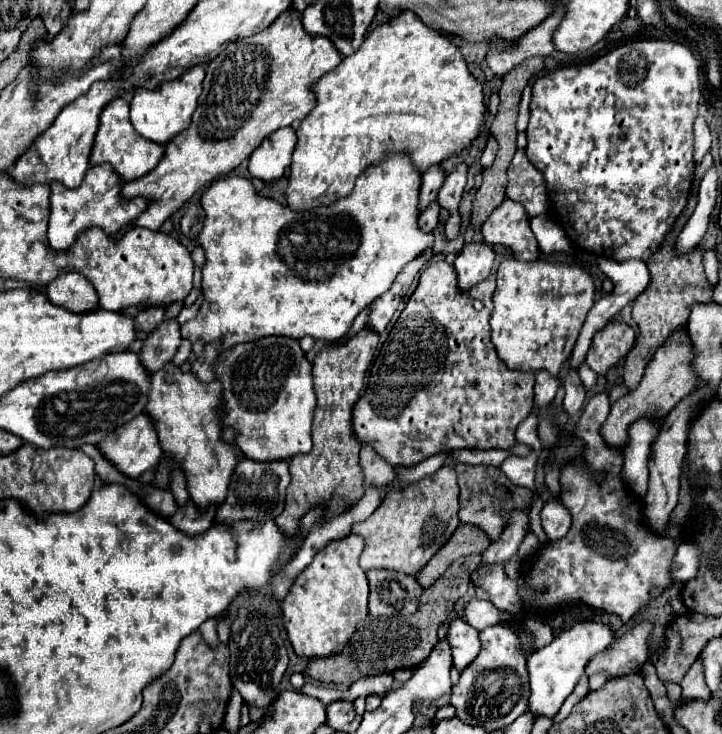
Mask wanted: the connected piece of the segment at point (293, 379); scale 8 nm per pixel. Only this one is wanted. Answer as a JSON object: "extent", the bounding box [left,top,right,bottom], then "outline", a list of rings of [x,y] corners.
{"extent":[192,336,316,462],"outline":[[[268,336],[238,344],[218,354],[220,344],[212,342],[194,362],[192,372],[202,382],[220,380],[224,386],[224,424],[236,428],[236,446],[256,462],[290,460],[294,454],[312,450],[310,426],[316,408],[312,388],[312,364],[306,360],[300,342],[294,338]]]}

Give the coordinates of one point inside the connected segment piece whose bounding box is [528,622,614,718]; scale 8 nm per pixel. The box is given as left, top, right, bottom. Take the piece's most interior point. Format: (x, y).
(554, 670)

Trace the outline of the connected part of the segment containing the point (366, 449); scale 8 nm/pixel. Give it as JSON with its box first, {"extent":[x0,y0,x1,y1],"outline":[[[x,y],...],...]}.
{"extent":[360,446,394,486],"outline":[[[362,446],[360,466],[364,474],[364,486],[386,486],[386,482],[394,480],[394,468],[370,446]]]}

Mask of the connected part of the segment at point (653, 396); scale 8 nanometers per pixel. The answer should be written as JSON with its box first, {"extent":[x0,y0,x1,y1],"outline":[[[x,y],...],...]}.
{"extent":[600,328,696,448],"outline":[[[686,328],[678,330],[668,342],[666,346],[662,346],[652,362],[648,364],[642,382],[638,384],[636,390],[628,392],[626,396],[622,396],[620,400],[616,400],[610,408],[610,416],[606,418],[606,422],[600,426],[602,438],[606,442],[606,446],[610,448],[622,448],[628,444],[628,428],[630,424],[634,424],[636,420],[640,420],[642,416],[652,418],[652,420],[664,420],[666,414],[678,404],[678,400],[682,400],[684,396],[688,396],[694,386],[696,386],[696,374],[690,372],[690,358],[692,358],[692,344],[688,338]]]}

